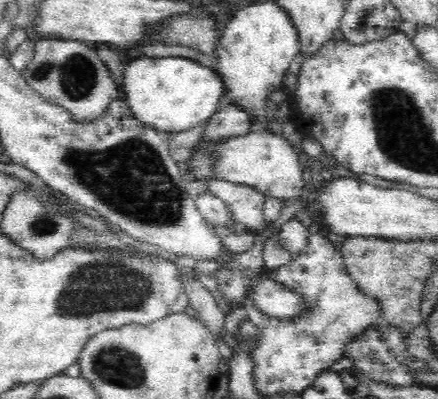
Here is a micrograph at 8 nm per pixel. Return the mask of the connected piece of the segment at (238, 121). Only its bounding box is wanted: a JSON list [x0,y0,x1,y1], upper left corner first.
[202,96,254,146]

